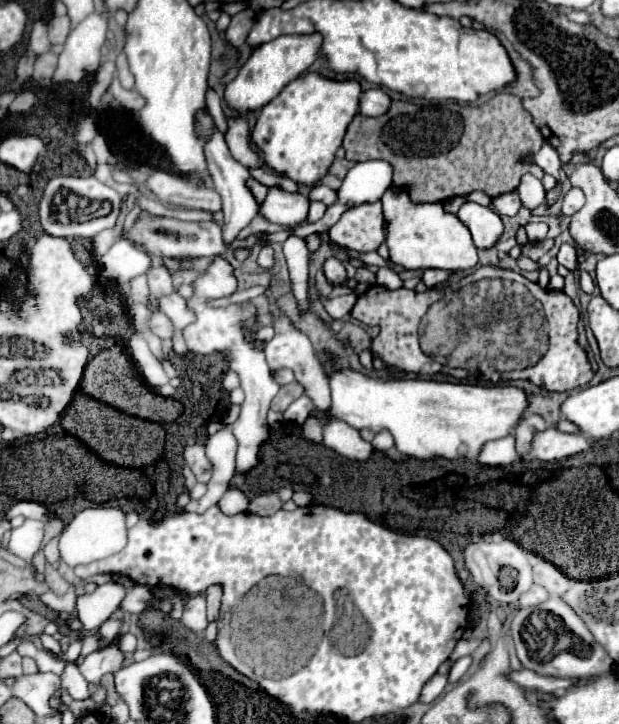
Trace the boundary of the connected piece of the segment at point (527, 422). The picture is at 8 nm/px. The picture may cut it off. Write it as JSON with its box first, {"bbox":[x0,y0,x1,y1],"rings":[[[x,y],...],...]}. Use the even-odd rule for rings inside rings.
{"bbox":[515,413,547,457],"rings":[[[527,413],[523,415],[523,419],[519,421],[517,429],[515,429],[515,437],[517,437],[517,453],[519,457],[529,455],[531,451],[531,441],[535,437],[535,433],[547,429],[547,423],[543,421],[543,417],[535,415],[535,413]]]}

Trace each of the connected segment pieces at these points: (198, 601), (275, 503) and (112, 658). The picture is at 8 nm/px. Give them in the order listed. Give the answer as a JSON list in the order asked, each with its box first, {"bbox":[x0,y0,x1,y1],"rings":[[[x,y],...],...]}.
[{"bbox":[181,595,207,633],"rings":[[[195,595],[195,597],[187,599],[181,623],[185,627],[189,627],[191,631],[195,631],[195,633],[205,631],[205,627],[207,627],[207,611],[205,611],[205,599],[201,595]]]},{"bbox":[249,493,283,515],"rings":[[[261,493],[249,503],[249,511],[255,515],[271,515],[271,513],[279,511],[281,505],[283,503],[277,497],[277,493]]]},{"bbox":[79,641,125,685],"rings":[[[115,641],[115,643],[107,645],[107,647],[103,647],[103,649],[97,649],[97,651],[89,653],[89,655],[83,659],[83,663],[79,665],[79,671],[81,671],[81,675],[83,675],[87,681],[99,685],[99,679],[101,679],[105,673],[115,673],[115,671],[119,671],[119,669],[123,667],[123,663],[125,663],[125,655],[123,655],[123,651],[119,649],[119,643]]]}]

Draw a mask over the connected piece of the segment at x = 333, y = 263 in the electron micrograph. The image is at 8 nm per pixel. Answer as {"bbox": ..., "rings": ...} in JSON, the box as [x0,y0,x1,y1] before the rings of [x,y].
{"bbox":[323,257,347,285],"rings":[[[337,257],[327,259],[323,271],[325,271],[325,277],[327,277],[331,283],[335,283],[335,285],[341,285],[341,283],[347,279],[345,267],[343,267],[343,263],[341,263]]]}

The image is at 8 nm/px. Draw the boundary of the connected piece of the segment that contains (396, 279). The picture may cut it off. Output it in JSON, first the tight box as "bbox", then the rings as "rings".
{"bbox":[377,267,403,289],"rings":[[[381,267],[377,271],[377,283],[383,285],[383,287],[387,287],[387,289],[399,289],[399,287],[403,287],[401,277],[395,271],[391,271],[389,267]]]}

